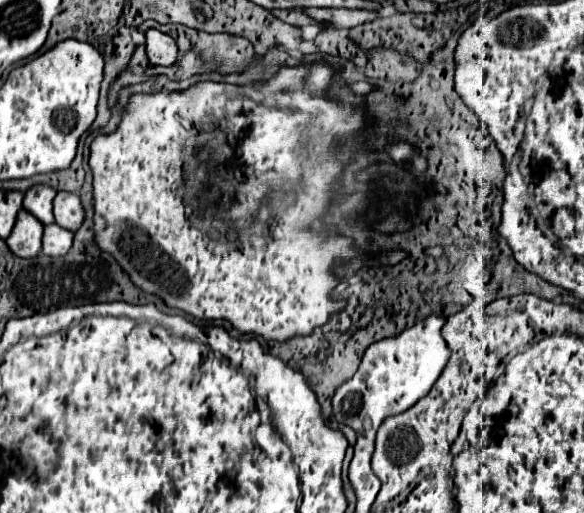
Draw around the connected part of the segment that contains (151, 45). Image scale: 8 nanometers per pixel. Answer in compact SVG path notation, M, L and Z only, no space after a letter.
M150 29L146 33L146 51L148 51L150 63L154 63L154 65L164 65L164 67L176 65L178 47L170 35Z

